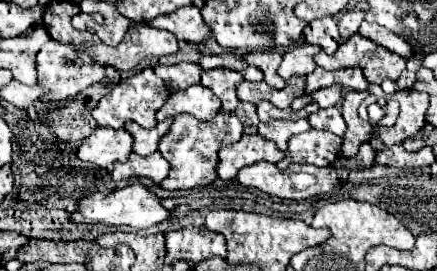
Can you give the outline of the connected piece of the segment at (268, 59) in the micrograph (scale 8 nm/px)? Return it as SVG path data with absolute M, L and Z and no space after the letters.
M255 51L255 53L247 53L245 61L259 67L265 73L265 83L271 85L273 89L283 89L285 87L285 81L277 75L277 67L281 63L281 53Z

